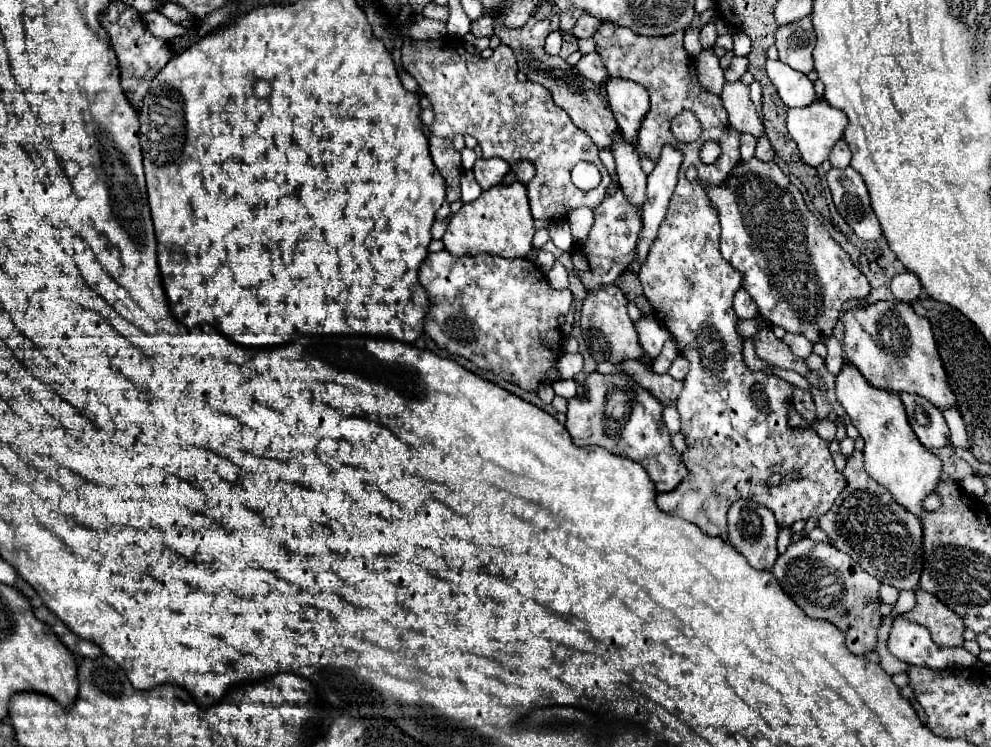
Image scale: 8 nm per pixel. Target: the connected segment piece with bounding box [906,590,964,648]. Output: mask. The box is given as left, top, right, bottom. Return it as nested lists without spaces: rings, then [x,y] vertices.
[[[916,590],[916,606],[906,616],[928,628],[938,646],[962,646],[964,642],[962,618],[924,590]]]

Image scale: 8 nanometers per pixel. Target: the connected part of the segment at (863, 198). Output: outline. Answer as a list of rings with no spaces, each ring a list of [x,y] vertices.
[[[832,168],[828,172],[828,186],[838,212],[864,240],[878,240],[882,236],[880,222],[870,206],[870,196],[864,180],[854,168]]]

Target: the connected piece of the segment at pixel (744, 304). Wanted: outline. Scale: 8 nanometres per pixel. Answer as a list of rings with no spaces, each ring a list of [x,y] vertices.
[[[742,288],[734,296],[734,312],[736,312],[738,318],[754,318],[758,314],[758,308],[756,308],[754,300]]]

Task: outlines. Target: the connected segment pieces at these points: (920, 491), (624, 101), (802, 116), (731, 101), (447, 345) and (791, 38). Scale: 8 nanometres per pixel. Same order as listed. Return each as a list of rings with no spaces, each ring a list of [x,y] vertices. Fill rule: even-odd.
[[[844,364],[836,374],[836,400],[846,410],[850,422],[864,438],[864,468],[882,486],[890,490],[894,500],[916,516],[924,514],[922,498],[932,494],[942,478],[942,462],[930,450],[926,450],[914,436],[904,404],[896,392],[872,388],[868,380],[852,366]]]
[[[610,78],[606,82],[606,92],[610,110],[622,130],[622,136],[626,136],[628,144],[636,146],[640,124],[650,110],[650,98],[646,88],[630,80]]]
[[[816,100],[808,108],[788,110],[786,122],[788,122],[788,132],[790,132],[792,140],[798,144],[802,160],[806,160],[806,164],[810,164],[812,168],[818,168],[824,160],[828,160],[828,154],[830,154],[832,146],[844,136],[844,130],[848,126],[846,114],[838,108],[832,108],[824,100]]]
[[[728,82],[722,92],[722,104],[728,112],[728,122],[738,132],[748,132],[756,140],[764,136],[764,124],[750,100],[750,88],[742,82]]]
[[[446,250],[436,252],[436,254],[428,254],[428,258],[424,260],[422,268],[420,268],[420,284],[430,292],[430,312],[426,316],[426,334],[436,342],[438,348],[448,350],[450,354],[462,356],[470,362],[474,362],[480,370],[486,372],[494,372],[498,376],[502,376],[506,382],[512,382],[528,392],[538,392],[538,388],[542,384],[554,384],[556,380],[560,380],[558,376],[558,358],[562,356],[562,342],[564,342],[564,334],[560,330],[560,318],[570,310],[572,304],[572,292],[570,290],[554,290],[550,288],[550,284],[546,282],[546,276],[542,274],[542,270],[538,266],[534,266],[532,260],[528,258],[500,258],[500,256],[490,256],[490,254],[480,254],[480,256],[454,256]]]
[[[806,16],[794,24],[780,26],[776,30],[776,48],[780,60],[798,72],[810,72],[814,68],[812,50],[816,44],[816,32],[812,26],[812,16]]]

